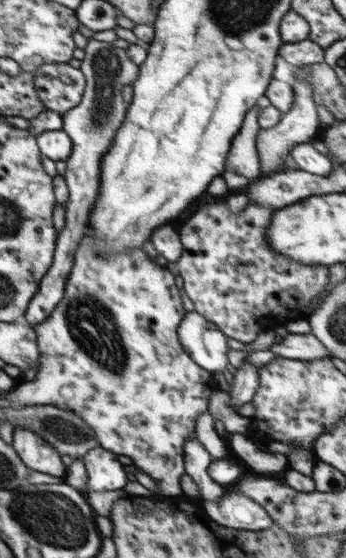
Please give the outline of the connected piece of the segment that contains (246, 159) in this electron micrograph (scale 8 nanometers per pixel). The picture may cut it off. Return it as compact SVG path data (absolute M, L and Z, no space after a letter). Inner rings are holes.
M260 98L256 107L248 111L242 128L232 139L232 145L226 157L225 168L233 169L238 175L252 180L260 173L260 159L256 150L256 137L261 130L258 124L258 111L268 107L268 98Z

